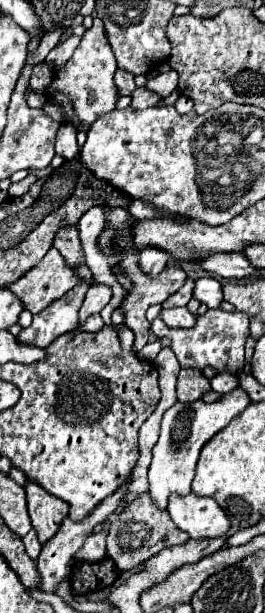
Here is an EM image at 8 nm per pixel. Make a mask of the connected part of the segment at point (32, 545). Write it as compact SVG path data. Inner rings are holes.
M31 530L31 532L23 538L23 544L25 544L25 550L27 550L27 554L31 556L31 560L35 560L35 558L39 556L39 550L41 550L41 544L39 544L39 540L37 540L35 530Z

